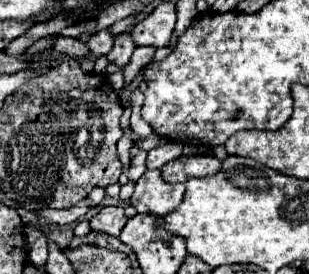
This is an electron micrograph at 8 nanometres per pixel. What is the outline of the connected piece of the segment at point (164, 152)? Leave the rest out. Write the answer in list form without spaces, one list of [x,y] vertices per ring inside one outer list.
[[[166,143],[166,145],[160,145],[152,151],[148,151],[148,159],[146,159],[146,167],[148,169],[162,169],[166,163],[178,159],[182,155],[182,149],[184,145],[182,143]]]

